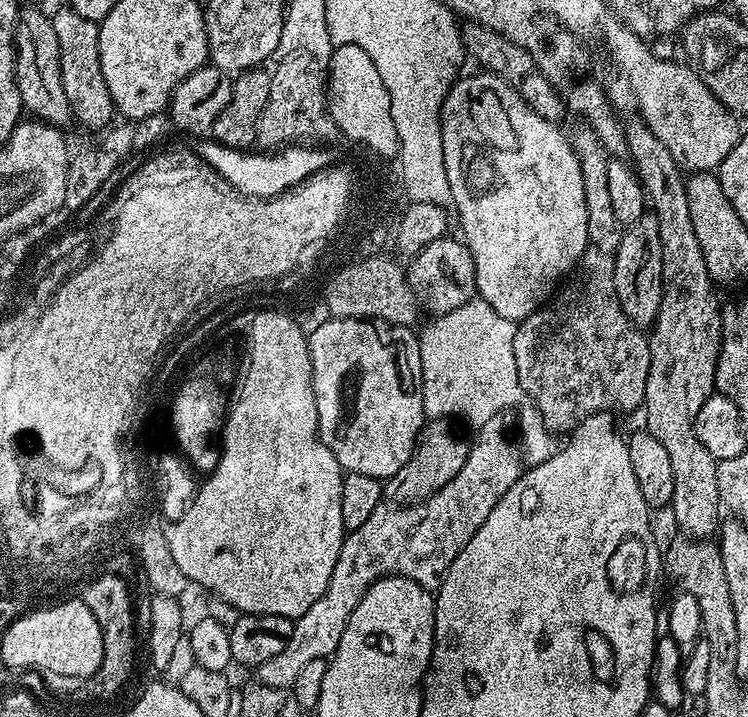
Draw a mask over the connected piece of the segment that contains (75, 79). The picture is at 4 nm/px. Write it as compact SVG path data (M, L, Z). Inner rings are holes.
M64 6L56 13L51 13L50 19L55 37L58 38L62 89L66 90L73 121L80 123L84 128L107 129L113 123L114 109L106 78L102 78L99 23L90 18L82 18L82 14L78 14L70 6Z

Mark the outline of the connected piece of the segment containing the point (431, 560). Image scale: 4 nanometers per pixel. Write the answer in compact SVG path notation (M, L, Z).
M499 415L479 425L477 432L480 433L476 441L471 441L462 470L433 496L417 500L415 504L381 502L363 526L345 535L342 550L338 550L338 562L334 562L334 574L330 574L330 583L322 590L322 598L318 598L306 614L296 617L290 638L280 653L274 654L270 662L255 665L255 679L259 683L291 689L294 678L298 678L299 672L312 659L332 657L338 642L342 642L342 630L346 630L354 606L358 606L368 587L383 576L405 576L429 590L440 587L454 558L462 554L466 542L478 534L478 526L486 522L502 494L520 477L522 453L513 441L512 444L508 441L504 419Z

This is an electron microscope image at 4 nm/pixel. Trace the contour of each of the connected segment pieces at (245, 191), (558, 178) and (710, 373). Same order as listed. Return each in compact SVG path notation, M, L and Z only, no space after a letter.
M198 138L191 143L190 148L200 159L213 167L215 172L235 191L252 199L267 199L269 196L280 195L333 163L332 156L328 152L330 150L321 147L293 146L269 154L224 147L211 138Z
M481 71L479 75L461 75L456 83L448 89L444 105L440 111L442 158L446 158L446 178L450 178L452 204L454 209L456 208L457 214L460 215L460 228L464 231L462 240L463 243L468 245L470 254L474 258L476 290L479 299L485 300L491 308L498 310L498 314L502 314L502 318L519 322L525 320L531 312L535 312L537 308L541 307L549 299L553 289L571 273L576 263L580 261L582 253L590 246L588 235L586 234L586 194L582 190L580 163L576 157L576 152L572 148L572 141L566 135L566 132L560 129L561 125L542 118L514 89L506 86L506 82L502 82L502 78L493 76L492 73L485 71Z
M633 118L632 121L627 121L624 124L624 133L626 134L626 146L628 147L628 156L630 163L635 171L636 177L640 179L644 185L644 195L647 203L650 205L651 215L658 218L658 238L662 238L662 278L664 279L664 289L662 290L662 306L656 315L655 324L650 328L650 374L646 378L646 394L644 395L644 403L642 405L642 413L644 412L644 420L646 423L646 431L654 434L654 438L658 438L658 443L666 449L667 456L670 457L670 466L674 470L674 498L670 505L670 513L676 519L676 524L681 528L683 535L688 538L712 538L717 535L720 522L722 519L722 505L720 503L720 495L718 494L718 470L716 469L717 460L712 457L710 450L706 450L706 446L702 446L702 442L698 442L696 431L694 430L694 418L698 418L698 410L702 410L702 402L706 402L706 398L714 395L716 387L716 363L718 362L718 354L720 353L720 309L721 301L716 301L716 296L712 293L714 281L708 275L706 262L702 254L702 247L699 246L698 237L694 234L694 225L690 218L690 205L687 202L687 186L685 184L686 176L682 169L678 166L678 162L674 162L674 157L670 154L670 150L666 150L666 146L662 146L662 142L658 142L658 138L654 136L650 130L650 126L646 126L643 120Z

